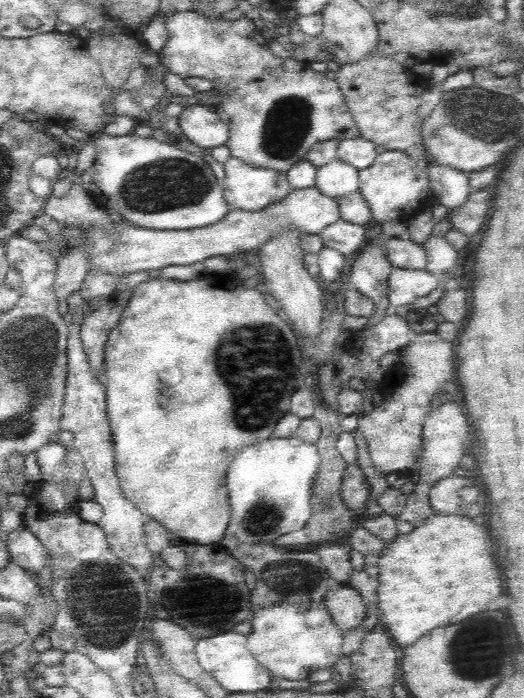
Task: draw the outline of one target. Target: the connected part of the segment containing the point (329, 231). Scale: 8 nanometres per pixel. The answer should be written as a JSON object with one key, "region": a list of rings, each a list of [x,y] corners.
{"region":[[[342,219],[324,227],[319,235],[326,248],[333,248],[345,257],[354,254],[360,246],[364,246],[364,238],[366,238],[362,226]]]}

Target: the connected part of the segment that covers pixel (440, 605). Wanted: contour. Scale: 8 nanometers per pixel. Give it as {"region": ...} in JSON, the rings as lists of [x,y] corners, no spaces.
{"region":[[[440,516],[427,518],[421,526],[408,533],[398,535],[387,543],[377,560],[380,584],[378,586],[378,605],[384,614],[388,635],[401,646],[414,644],[430,628],[460,624],[462,620],[482,612],[488,604],[502,594],[500,570],[492,558],[492,542],[486,526],[476,524],[462,516]]]}

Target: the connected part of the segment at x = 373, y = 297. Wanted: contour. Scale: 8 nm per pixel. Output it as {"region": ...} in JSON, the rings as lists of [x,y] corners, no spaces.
{"region":[[[384,234],[376,238],[372,244],[368,244],[356,258],[349,276],[352,286],[374,304],[375,312],[367,325],[370,327],[384,319],[385,311],[390,306],[387,282],[393,266],[384,251],[384,238],[388,237]]]}

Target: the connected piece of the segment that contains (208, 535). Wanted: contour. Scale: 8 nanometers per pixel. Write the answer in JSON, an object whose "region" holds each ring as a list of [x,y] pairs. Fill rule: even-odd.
{"region":[[[161,277],[148,278],[146,282],[138,284],[132,290],[128,305],[124,308],[120,321],[110,332],[105,347],[105,372],[103,375],[106,393],[106,406],[114,438],[114,466],[120,481],[124,496],[143,514],[158,522],[167,531],[174,532],[175,538],[184,538],[192,544],[209,545],[220,542],[228,522],[230,522],[230,504],[228,504],[228,490],[226,490],[226,474],[232,458],[238,454],[238,448],[252,446],[256,442],[264,442],[270,438],[274,424],[280,416],[291,410],[292,395],[300,389],[300,382],[306,376],[307,358],[302,358],[302,347],[298,346],[299,339],[294,336],[290,324],[279,312],[274,312],[264,299],[264,294],[257,286],[234,286],[232,290],[214,288],[221,286],[202,280],[202,278],[188,281]]]}

